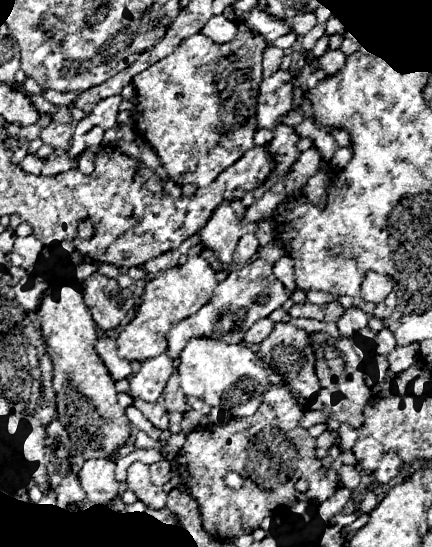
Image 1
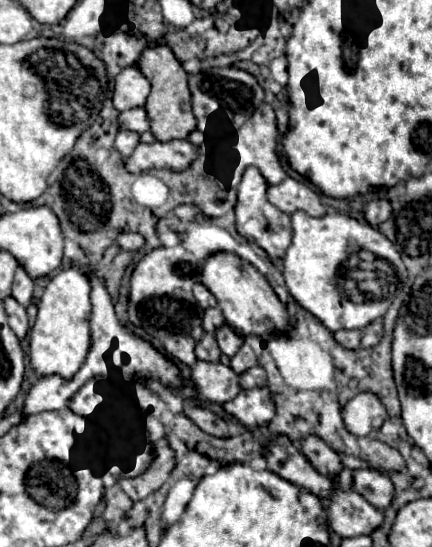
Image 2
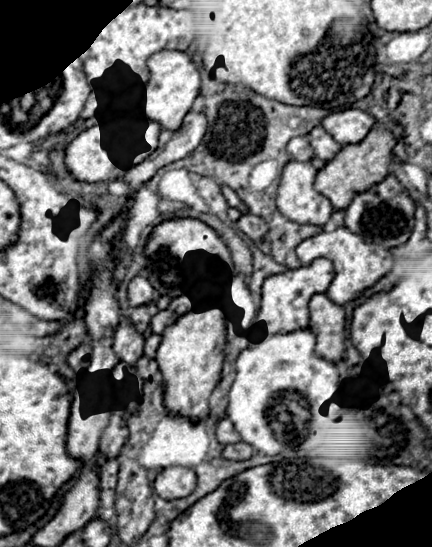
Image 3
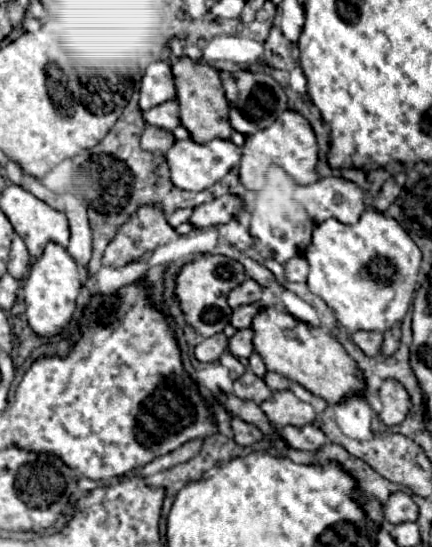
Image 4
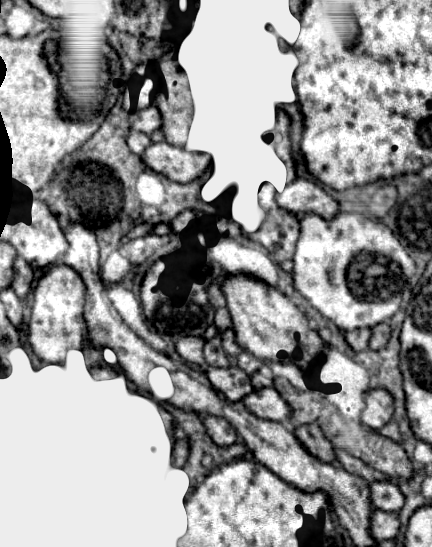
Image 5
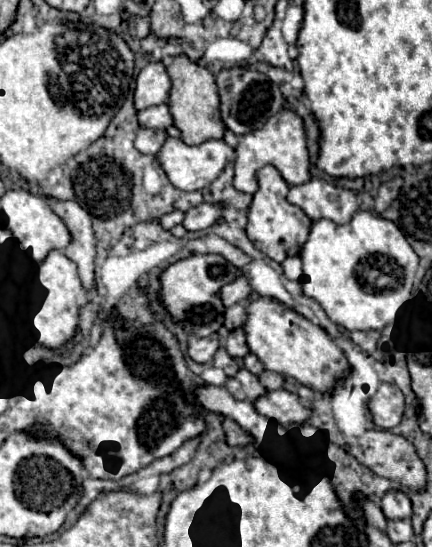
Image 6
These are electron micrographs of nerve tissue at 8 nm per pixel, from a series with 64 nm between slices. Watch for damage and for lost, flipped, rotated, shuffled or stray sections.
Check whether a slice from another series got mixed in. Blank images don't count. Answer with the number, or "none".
1

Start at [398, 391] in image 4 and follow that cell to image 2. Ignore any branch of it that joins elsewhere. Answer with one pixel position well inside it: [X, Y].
[365, 414]

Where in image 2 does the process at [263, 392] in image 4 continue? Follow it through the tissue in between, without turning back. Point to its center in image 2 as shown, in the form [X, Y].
[217, 383]

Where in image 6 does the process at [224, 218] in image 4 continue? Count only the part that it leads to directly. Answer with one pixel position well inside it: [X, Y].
[204, 215]

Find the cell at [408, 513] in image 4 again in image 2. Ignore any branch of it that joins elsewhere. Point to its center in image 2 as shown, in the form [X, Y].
[377, 488]

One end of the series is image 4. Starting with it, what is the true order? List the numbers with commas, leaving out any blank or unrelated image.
4, 6, 3, 5, 2

